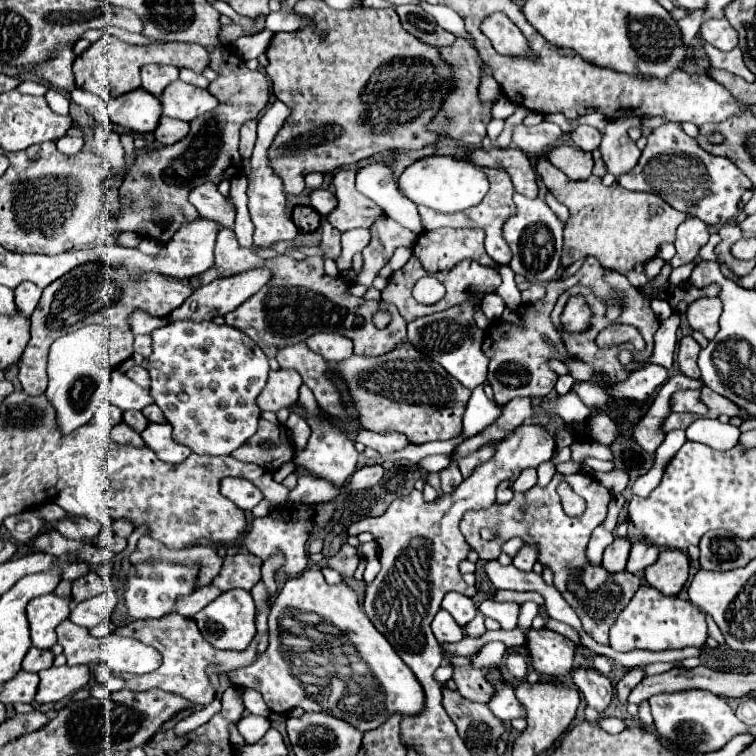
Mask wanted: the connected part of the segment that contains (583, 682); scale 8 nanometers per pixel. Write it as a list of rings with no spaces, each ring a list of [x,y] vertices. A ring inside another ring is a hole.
[[[578,667],[572,671],[572,681],[586,697],[586,703],[596,711],[602,713],[610,705],[614,687],[606,675],[594,671],[592,667]]]

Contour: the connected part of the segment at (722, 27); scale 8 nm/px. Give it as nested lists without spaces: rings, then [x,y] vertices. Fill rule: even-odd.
[[[724,17],[702,23],[700,35],[720,51],[732,51],[738,45],[738,33]]]

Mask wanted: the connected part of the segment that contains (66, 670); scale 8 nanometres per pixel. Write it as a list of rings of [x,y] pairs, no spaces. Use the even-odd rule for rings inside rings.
[[[86,665],[50,667],[40,671],[38,675],[40,675],[40,687],[36,693],[38,703],[60,701],[68,697],[70,693],[76,693],[78,689],[82,689],[90,679]]]

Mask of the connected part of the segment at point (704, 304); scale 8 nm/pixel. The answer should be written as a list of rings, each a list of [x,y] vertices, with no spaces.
[[[702,297],[688,307],[688,323],[692,329],[704,333],[706,339],[714,339],[718,333],[718,319],[722,313],[722,301],[718,297]]]

